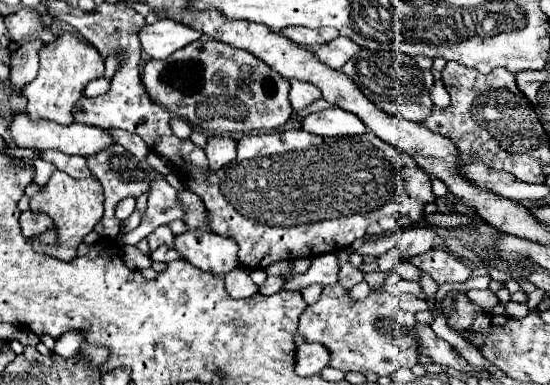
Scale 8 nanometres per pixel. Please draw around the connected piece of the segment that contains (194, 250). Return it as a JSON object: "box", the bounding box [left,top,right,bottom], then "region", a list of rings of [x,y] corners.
{"box":[175,231,239,275],"region":[[[187,231],[175,237],[175,249],[193,267],[215,275],[225,275],[239,265],[237,243],[209,231]]]}

